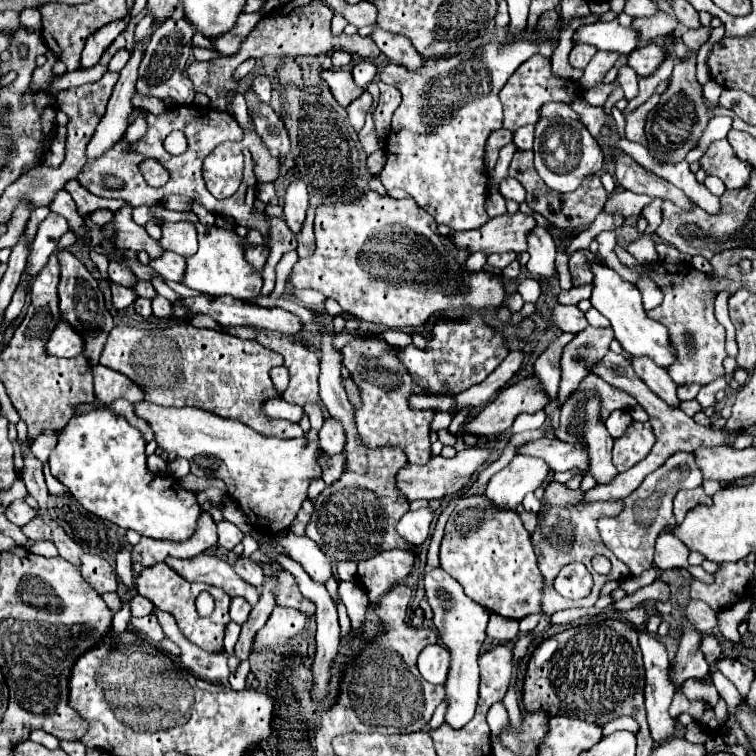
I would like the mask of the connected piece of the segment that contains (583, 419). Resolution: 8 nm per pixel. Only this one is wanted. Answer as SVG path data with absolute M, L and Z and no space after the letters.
M580 391L576 395L572 395L564 405L562 405L562 425L560 429L556 431L558 439L560 441L580 441L584 439L590 447L590 467L588 467L588 475L592 475L598 483L610 483L618 471L612 463L612 457L610 457L610 451L612 451L612 437L610 433L606 431L606 427L598 421L598 407L600 407L600 401L598 401L598 395L596 393L588 393L588 391Z

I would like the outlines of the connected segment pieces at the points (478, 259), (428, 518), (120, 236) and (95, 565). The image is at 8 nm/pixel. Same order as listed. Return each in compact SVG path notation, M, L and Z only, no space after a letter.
M472 253L472 255L466 259L466 269L468 269L468 271L480 271L484 263L486 263L486 253Z
M418 509L418 511L408 511L396 525L400 537L404 541L408 541L412 547L418 547L426 541L428 531L430 531L430 523L434 519L434 511L432 509Z
M130 205L118 209L114 213L114 219L106 225L102 225L102 235L106 241L110 241L114 247L126 247L134 251L146 251L150 257L158 257L162 253L160 245L146 233L144 227L134 223L132 219L132 209Z
M82 555L80 561L82 561L80 571L82 571L84 581L88 581L88 585L92 585L100 595L118 589L116 571L104 557Z

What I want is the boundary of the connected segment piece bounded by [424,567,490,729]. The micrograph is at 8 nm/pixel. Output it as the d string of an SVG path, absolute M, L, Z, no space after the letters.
M440 567L426 573L424 583L426 583L426 597L434 611L434 625L440 631L444 645L452 653L452 667L446 681L446 699L450 701L446 723L452 725L454 729L460 729L474 717L478 701L478 683L480 683L476 661L478 661L478 651L486 639L486 625L490 615L464 593L462 585L452 575L448 575Z

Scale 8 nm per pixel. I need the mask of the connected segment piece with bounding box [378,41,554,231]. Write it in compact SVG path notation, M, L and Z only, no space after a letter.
M514 41L508 45L490 43L474 53L460 53L454 57L432 57L424 61L420 71L408 71L402 65L386 65L378 79L390 83L400 89L402 103L394 111L392 117L392 131L386 139L384 153L388 161L380 173L382 185L386 189L404 189L414 201L426 209L438 223L448 225L452 231L476 229L488 221L484 201L488 195L488 175L484 167L484 145L492 131L502 127L502 105L498 99L500 89L506 85L510 75L530 59L534 53L542 53L546 57L552 55L554 45L550 41L544 43L528 43L528 41Z

